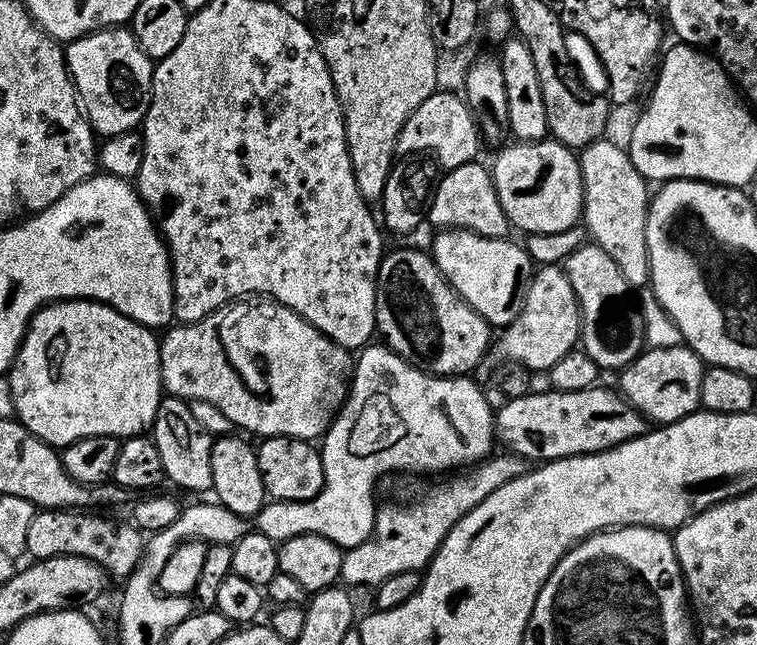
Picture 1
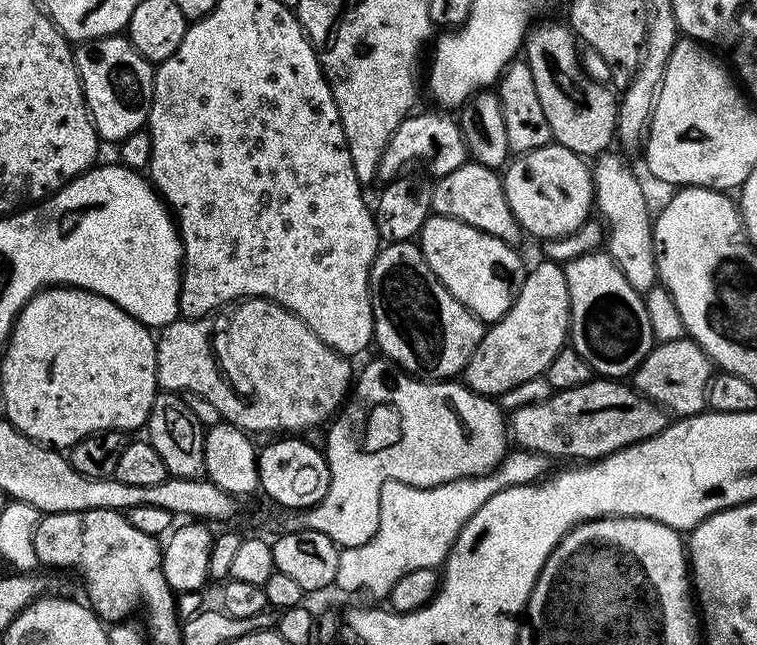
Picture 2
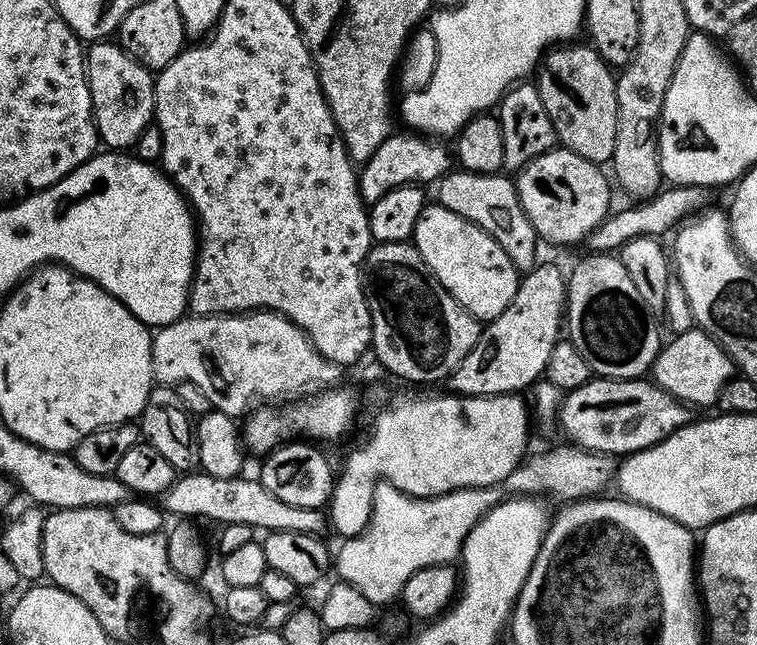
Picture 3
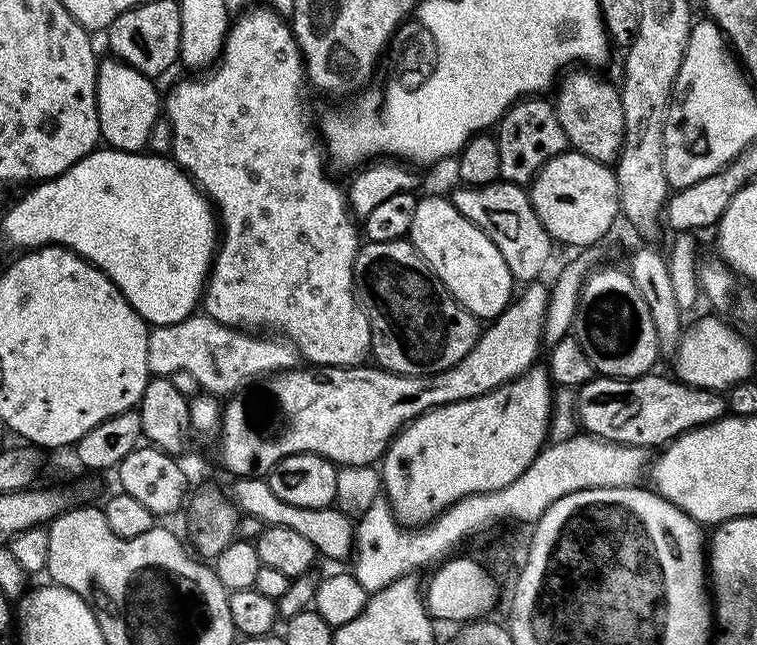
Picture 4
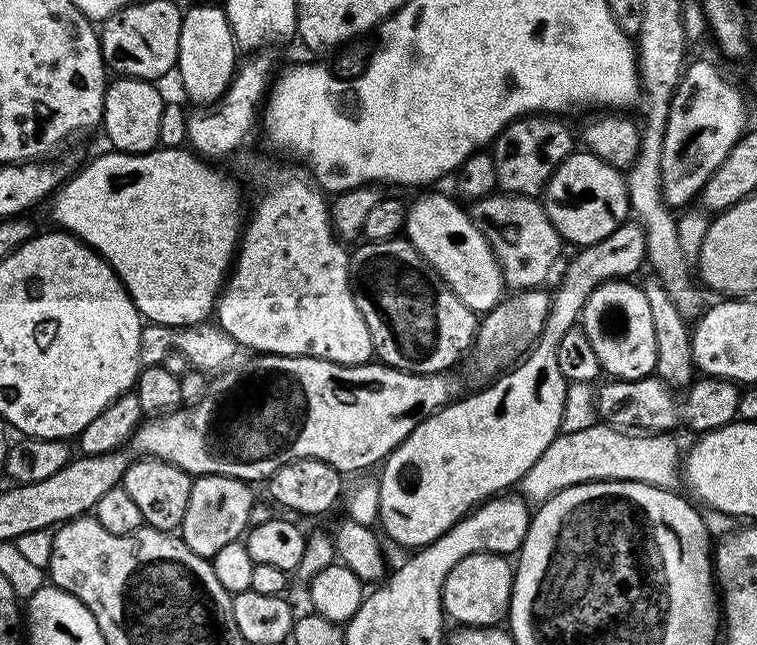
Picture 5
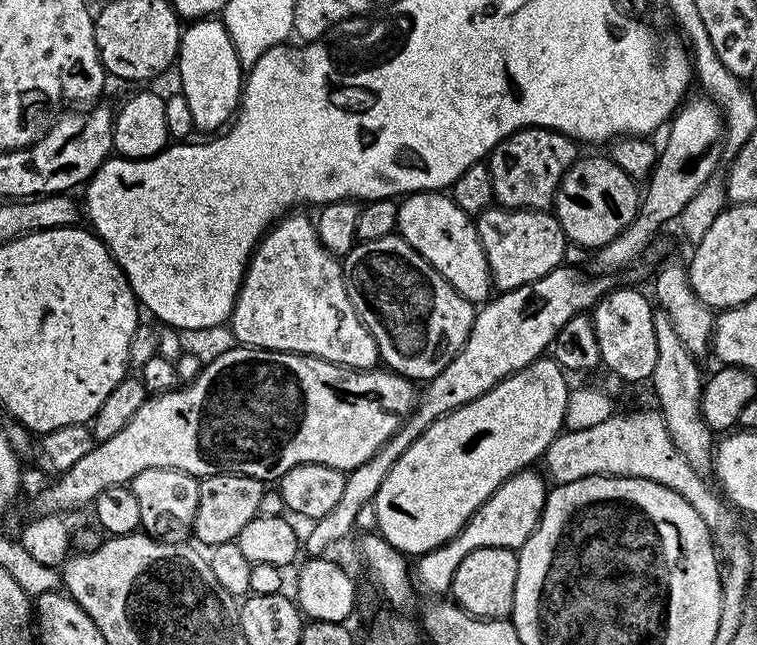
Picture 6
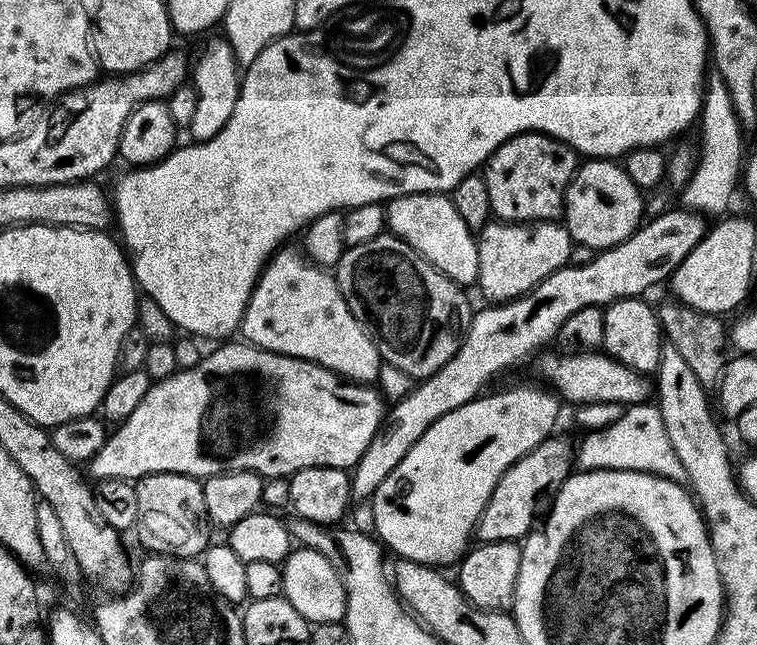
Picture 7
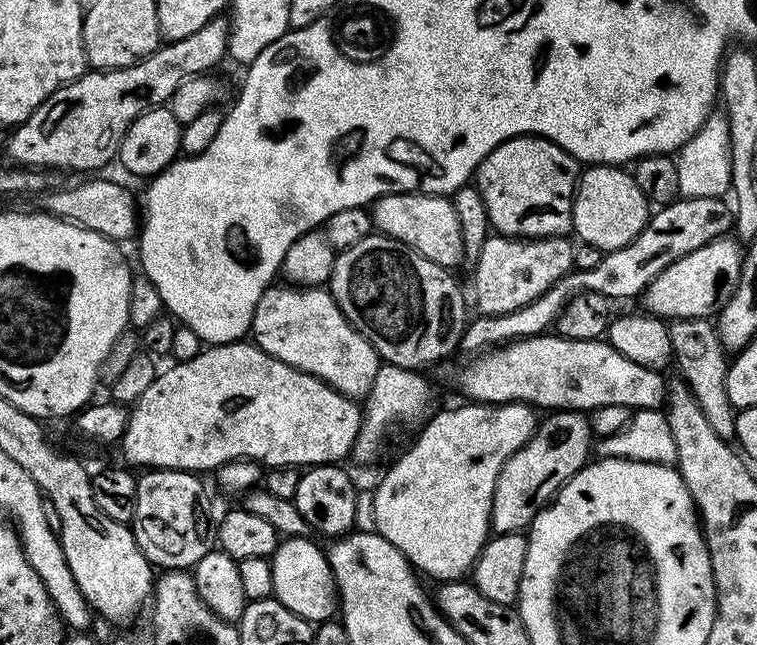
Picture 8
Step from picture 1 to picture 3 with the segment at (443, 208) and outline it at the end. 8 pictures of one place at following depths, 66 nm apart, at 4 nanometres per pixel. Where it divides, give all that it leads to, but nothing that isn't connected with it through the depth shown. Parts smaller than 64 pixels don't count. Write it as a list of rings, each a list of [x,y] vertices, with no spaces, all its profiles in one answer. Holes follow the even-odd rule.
[[[452,170],[439,181],[438,187],[438,203],[446,210],[454,210],[454,214],[474,222],[483,232],[490,234],[490,238],[494,238],[494,242],[498,242],[498,246],[506,250],[517,272],[523,274],[536,267],[538,237],[530,218],[526,218],[526,210],[522,210],[516,185],[511,179],[507,180],[504,174],[491,176]]]

